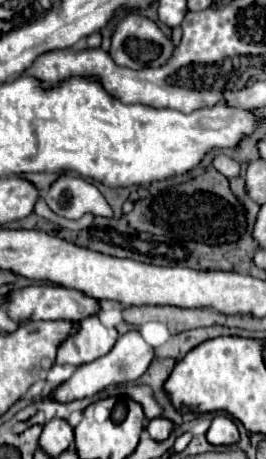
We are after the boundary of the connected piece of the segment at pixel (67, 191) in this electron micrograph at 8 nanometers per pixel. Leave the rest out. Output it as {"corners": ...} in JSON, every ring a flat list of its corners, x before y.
{"corners":[[59,176,59,180,45,194,47,206,63,218,79,220,83,214,111,218,113,210,101,192,87,180,75,176]]}

